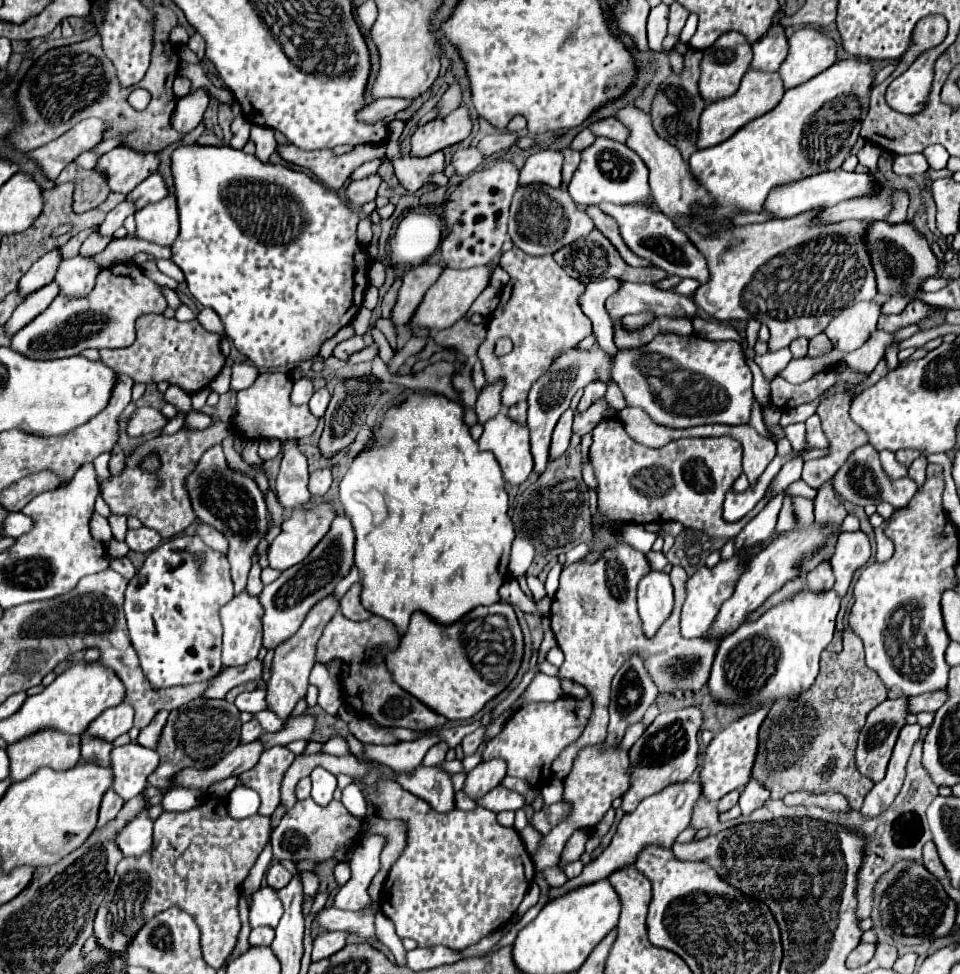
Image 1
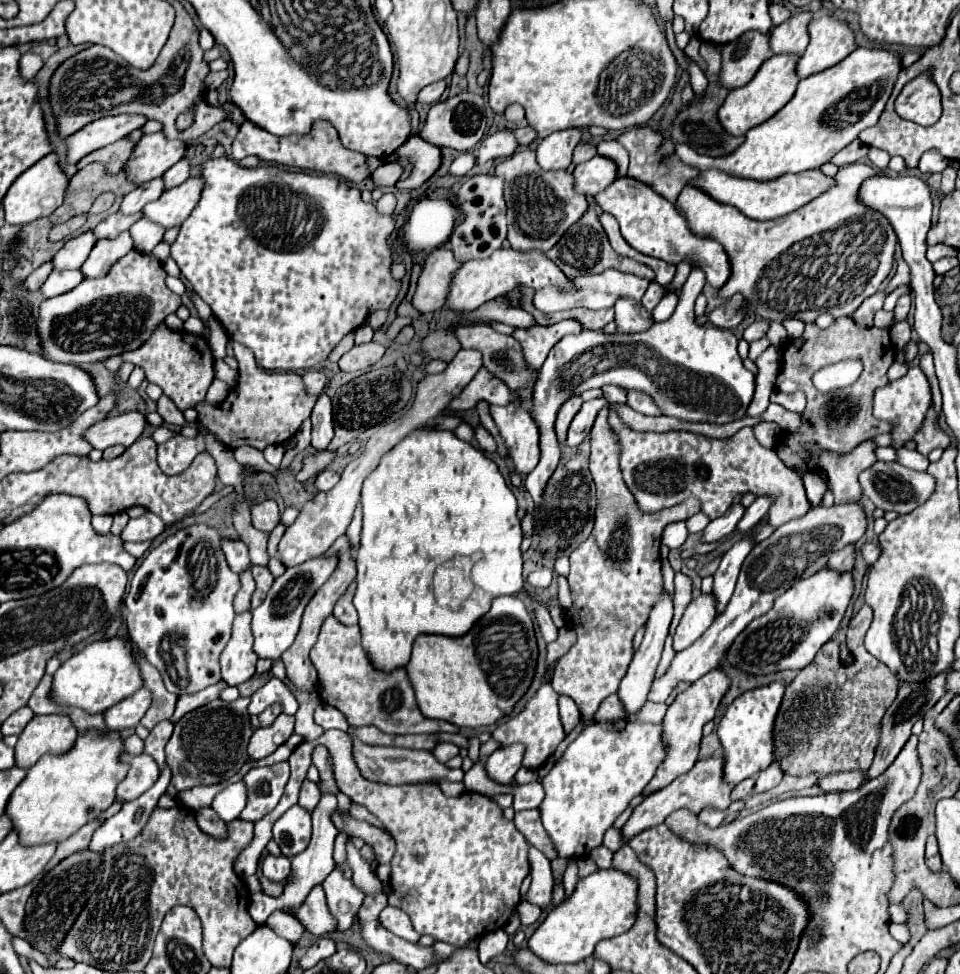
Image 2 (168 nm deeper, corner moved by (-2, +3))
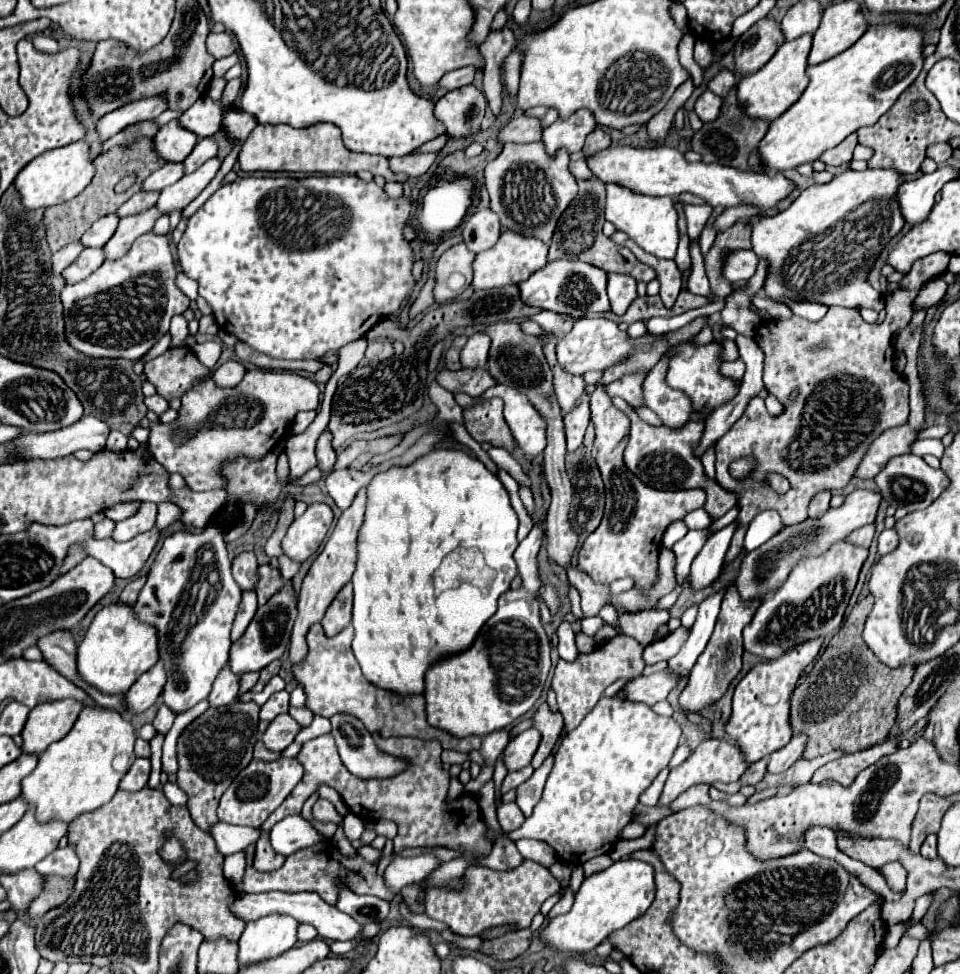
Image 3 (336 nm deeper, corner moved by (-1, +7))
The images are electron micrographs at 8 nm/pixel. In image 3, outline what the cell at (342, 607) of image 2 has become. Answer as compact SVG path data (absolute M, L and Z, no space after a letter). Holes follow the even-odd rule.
M345 584L341 592L335 596L331 606L327 608L327 614L321 620L321 626L327 636L339 634L345 626L351 622L351 604L353 604L353 588L351 584Z

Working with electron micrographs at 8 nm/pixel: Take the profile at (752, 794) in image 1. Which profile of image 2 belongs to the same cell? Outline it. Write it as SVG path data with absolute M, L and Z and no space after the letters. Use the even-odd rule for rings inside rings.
M772 762L772 764L770 764L766 770L762 770L762 772L758 774L752 794L762 794L762 792L766 792L766 790L776 788L776 786L780 784L782 776L784 776L784 774L782 774L782 770L780 770L778 762Z

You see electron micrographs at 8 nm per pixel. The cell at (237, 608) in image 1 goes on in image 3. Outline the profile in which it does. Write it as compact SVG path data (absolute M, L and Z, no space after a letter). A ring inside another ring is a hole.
M225 666L219 672L217 680L213 682L211 694L207 696L209 708L221 708L221 706L231 704L233 698L237 696L237 690L239 690L239 676L237 674L231 674L229 666Z

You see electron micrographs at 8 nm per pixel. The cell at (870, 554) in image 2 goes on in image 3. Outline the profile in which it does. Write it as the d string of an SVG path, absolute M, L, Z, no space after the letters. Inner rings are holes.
M883 530L883 532L879 534L877 552L883 556L883 554L887 554L887 552L893 552L893 550L897 548L897 544L899 544L897 532L895 532L895 530Z

